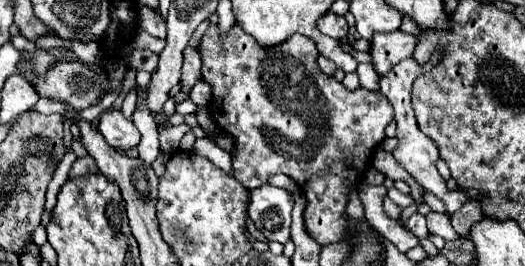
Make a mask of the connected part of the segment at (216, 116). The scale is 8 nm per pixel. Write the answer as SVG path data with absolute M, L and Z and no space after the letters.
M212 23L198 49L202 55L202 79L212 87L212 103L208 105L208 111L216 127L234 139L234 149L230 151L234 177L246 189L256 189L266 185L276 173L288 175L308 199L304 213L308 233L320 245L344 241L350 235L346 215L348 195L362 183L376 147L386 137L384 129L394 117L390 101L382 93L372 93L362 87L348 91L334 77L324 75L316 63L316 43L304 35L292 35L284 43L264 47L244 33L238 23L226 33L220 33L218 25Z

